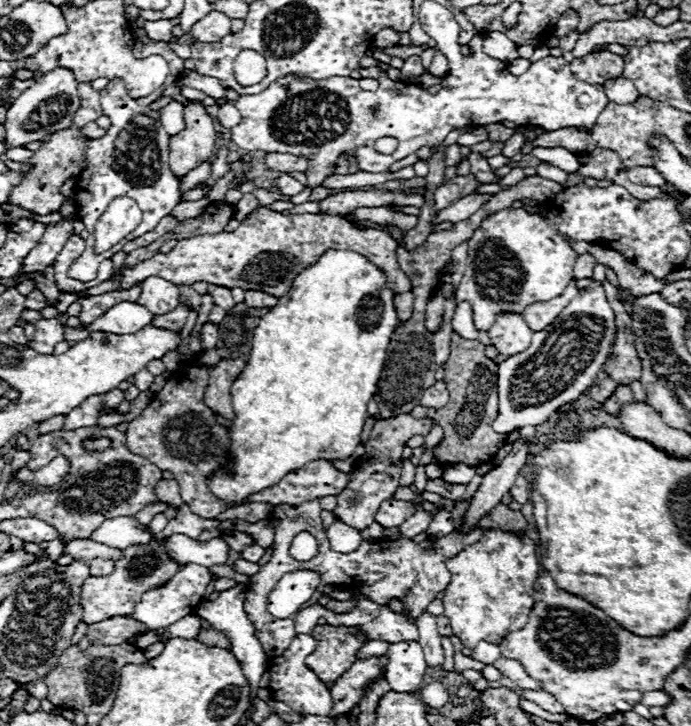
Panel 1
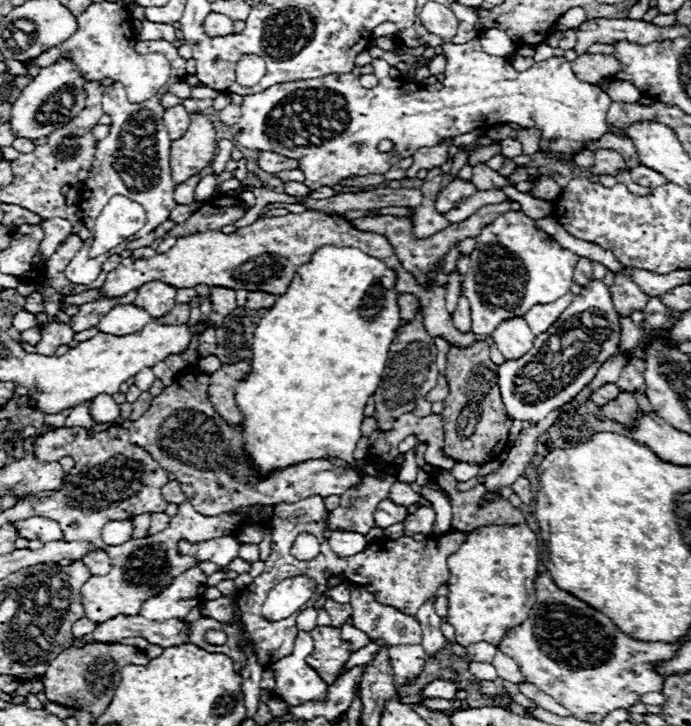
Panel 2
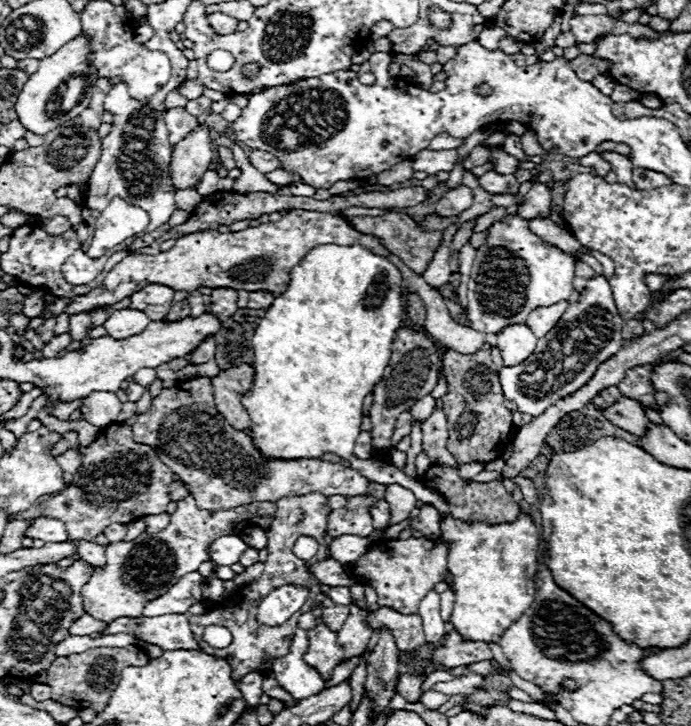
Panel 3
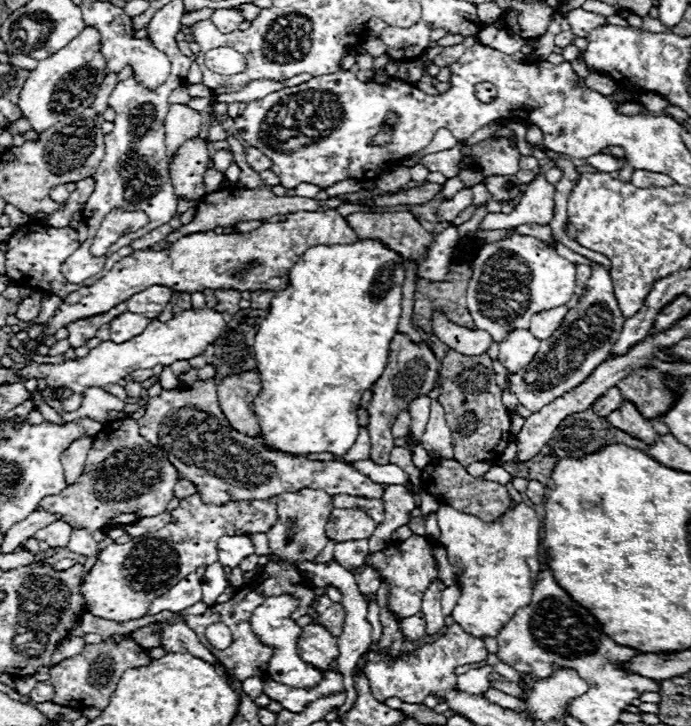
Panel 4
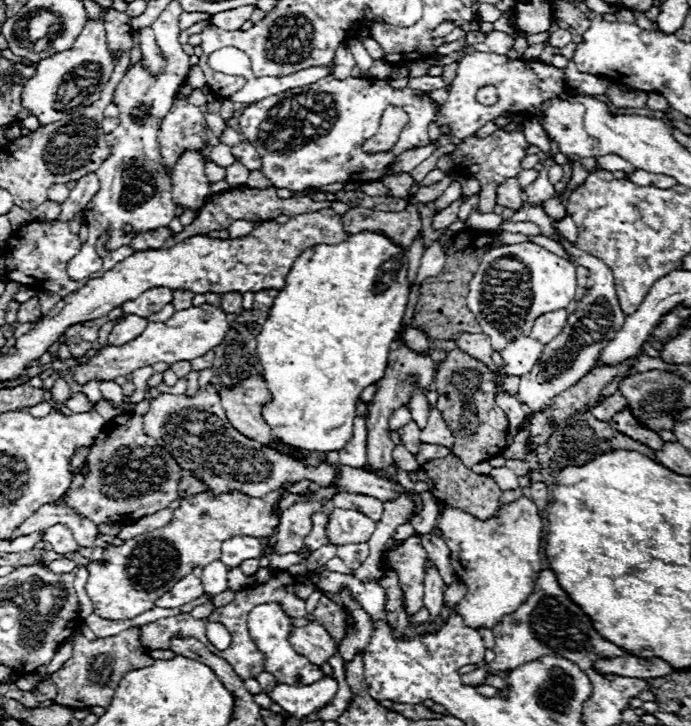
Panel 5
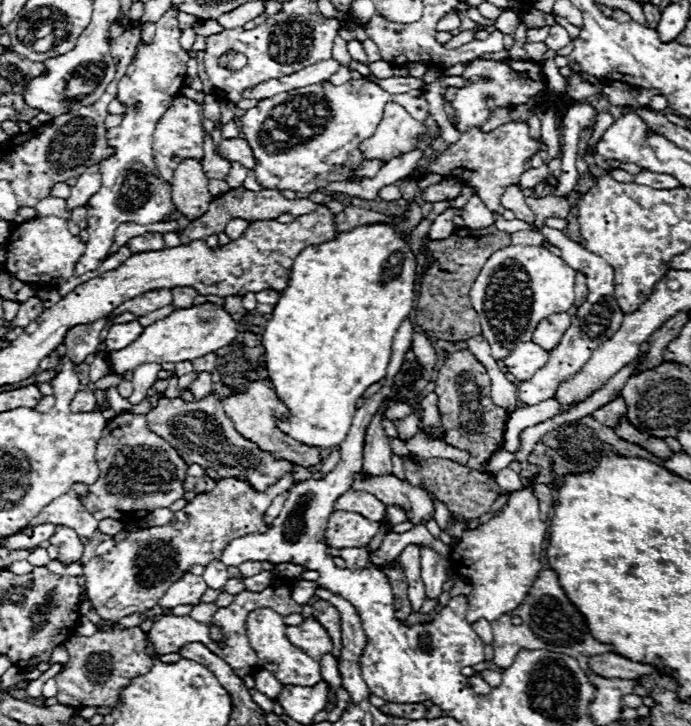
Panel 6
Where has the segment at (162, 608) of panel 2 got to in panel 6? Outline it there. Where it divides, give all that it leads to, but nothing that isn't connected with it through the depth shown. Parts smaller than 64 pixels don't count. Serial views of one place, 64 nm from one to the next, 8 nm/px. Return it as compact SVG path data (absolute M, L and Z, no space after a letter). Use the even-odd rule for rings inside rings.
M186 574L186 576L182 576L182 580L178 580L170 586L166 596L162 596L162 600L158 600L158 606L162 606L162 608L174 608L180 604L194 606L194 604L198 604L198 600L206 592L206 588L208 586L202 580L202 576Z

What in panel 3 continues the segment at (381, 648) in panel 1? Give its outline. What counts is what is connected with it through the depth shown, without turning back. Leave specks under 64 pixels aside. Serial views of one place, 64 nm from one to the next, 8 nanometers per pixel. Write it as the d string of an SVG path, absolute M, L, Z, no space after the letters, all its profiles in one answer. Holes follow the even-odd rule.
M354 656L354 658L348 658L344 664L340 664L338 668L334 668L334 678L332 680L328 680L326 682L326 686L330 688L330 686L334 686L334 684L340 684L342 680L346 680L352 672L354 672L354 668L360 664L360 658L362 656Z

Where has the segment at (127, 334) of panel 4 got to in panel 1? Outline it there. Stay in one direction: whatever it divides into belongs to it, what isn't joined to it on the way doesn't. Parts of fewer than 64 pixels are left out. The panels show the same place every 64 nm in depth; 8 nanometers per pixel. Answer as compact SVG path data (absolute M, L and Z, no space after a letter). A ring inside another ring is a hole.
M118 302L112 306L106 314L102 314L98 320L86 326L86 330L102 330L102 332L114 332L114 334L132 334L140 328L148 326L152 322L152 314L148 308L136 304L136 302Z

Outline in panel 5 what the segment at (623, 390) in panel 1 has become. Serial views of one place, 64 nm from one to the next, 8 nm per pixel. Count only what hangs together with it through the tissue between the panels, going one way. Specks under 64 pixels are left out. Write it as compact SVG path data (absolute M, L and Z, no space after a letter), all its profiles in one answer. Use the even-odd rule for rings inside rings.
M624 408L622 412L618 412L610 420L610 424L614 424L614 428L618 428L618 432L622 432L622 434L626 434L626 436L630 436L630 438L634 438L634 440L638 440L638 442L642 442L646 446L650 446L652 450L662 448L662 438L656 432L644 428L636 420L636 416L630 412L630 408Z

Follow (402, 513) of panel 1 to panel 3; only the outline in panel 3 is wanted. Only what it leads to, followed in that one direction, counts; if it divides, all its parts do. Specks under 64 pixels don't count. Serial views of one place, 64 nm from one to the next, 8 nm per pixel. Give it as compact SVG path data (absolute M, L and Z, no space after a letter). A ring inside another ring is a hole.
M380 500L378 504L374 504L374 508L370 508L370 514L374 516L376 530L384 530L390 524L390 506L386 500Z

